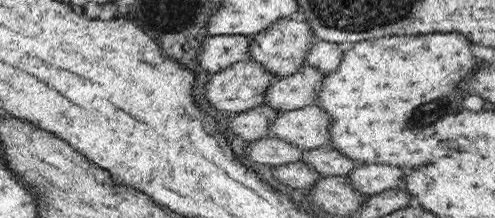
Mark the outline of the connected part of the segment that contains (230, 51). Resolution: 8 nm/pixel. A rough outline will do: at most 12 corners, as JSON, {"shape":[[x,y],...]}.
{"shape":[[206,36],[197,64],[209,74],[248,59],[249,37]]}

